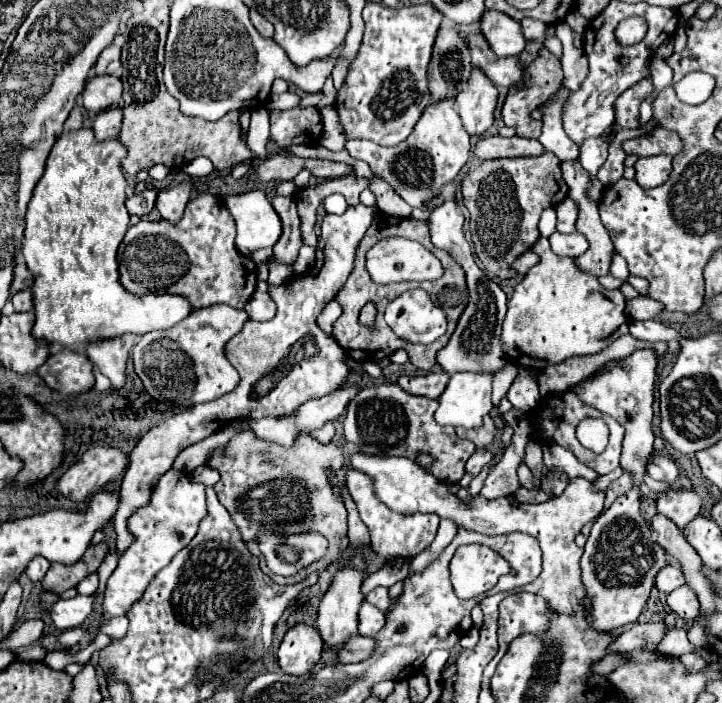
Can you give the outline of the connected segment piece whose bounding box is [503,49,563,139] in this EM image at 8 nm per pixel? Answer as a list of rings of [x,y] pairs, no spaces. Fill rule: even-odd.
[[[541,49],[539,55],[535,57],[535,61],[531,61],[531,65],[527,67],[527,79],[519,87],[511,87],[509,93],[507,93],[507,99],[505,99],[505,105],[503,105],[503,121],[505,121],[505,125],[517,127],[517,135],[521,135],[521,137],[529,137],[529,139],[539,137],[541,121],[533,121],[529,117],[529,113],[533,109],[537,109],[549,95],[553,95],[559,89],[561,81],[563,81],[563,71],[561,71],[559,57],[555,57],[547,49]]]

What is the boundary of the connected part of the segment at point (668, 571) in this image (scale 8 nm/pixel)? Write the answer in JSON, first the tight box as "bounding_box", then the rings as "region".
{"bounding_box":[655,565,685,593],"region":[[[665,565],[659,573],[657,573],[657,581],[655,581],[655,587],[661,591],[661,593],[671,593],[675,591],[677,587],[685,585],[685,577],[681,573],[681,569],[677,565]]]}

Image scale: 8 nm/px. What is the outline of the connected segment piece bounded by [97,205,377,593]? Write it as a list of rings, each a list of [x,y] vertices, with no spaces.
[[[355,205],[347,209],[343,215],[325,215],[321,225],[321,237],[317,245],[317,259],[313,269],[307,273],[285,281],[281,287],[269,287],[271,299],[277,303],[277,315],[267,323],[249,321],[229,343],[227,343],[227,359],[233,363],[237,373],[241,375],[241,383],[235,391],[215,399],[211,403],[189,407],[183,413],[177,413],[165,419],[161,425],[149,429],[139,443],[133,447],[129,459],[129,469],[121,481],[121,501],[115,513],[115,533],[117,533],[117,553],[107,555],[97,569],[99,573],[99,589],[103,593],[105,583],[121,553],[131,545],[133,535],[127,531],[127,519],[135,509],[147,505],[151,497],[151,485],[165,471],[171,469],[175,457],[189,445],[209,437],[223,425],[237,419],[263,419],[263,417],[281,417],[291,413],[303,401],[319,399],[323,395],[339,389],[347,379],[350,369],[345,363],[344,349],[331,337],[327,337],[317,325],[315,319],[319,311],[337,295],[337,291],[345,285],[353,261],[357,243],[363,239],[369,229],[377,207]]]

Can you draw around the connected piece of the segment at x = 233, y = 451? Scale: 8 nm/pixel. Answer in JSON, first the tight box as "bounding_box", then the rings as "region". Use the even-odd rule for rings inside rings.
{"bounding_box":[209,433,349,585],"region":[[[239,433],[229,441],[225,449],[219,449],[209,459],[209,465],[219,469],[219,503],[231,513],[231,519],[241,531],[243,541],[251,549],[249,553],[259,559],[259,565],[265,575],[269,575],[269,569],[265,565],[265,557],[257,549],[255,535],[261,529],[267,531],[285,531],[285,533],[299,533],[299,531],[317,531],[329,541],[329,551],[325,559],[315,561],[307,569],[301,569],[295,577],[281,577],[271,573],[269,577],[275,583],[285,585],[285,581],[301,583],[309,573],[317,571],[321,573],[329,563],[337,561],[347,549],[349,549],[349,537],[347,537],[347,509],[343,505],[343,499],[339,495],[339,489],[333,487],[327,477],[325,469],[333,467],[335,471],[343,465],[345,457],[341,455],[339,447],[329,443],[321,445],[307,433],[299,433],[295,439],[295,445],[291,449],[283,449],[281,445],[263,445],[255,437],[255,433]]]}

